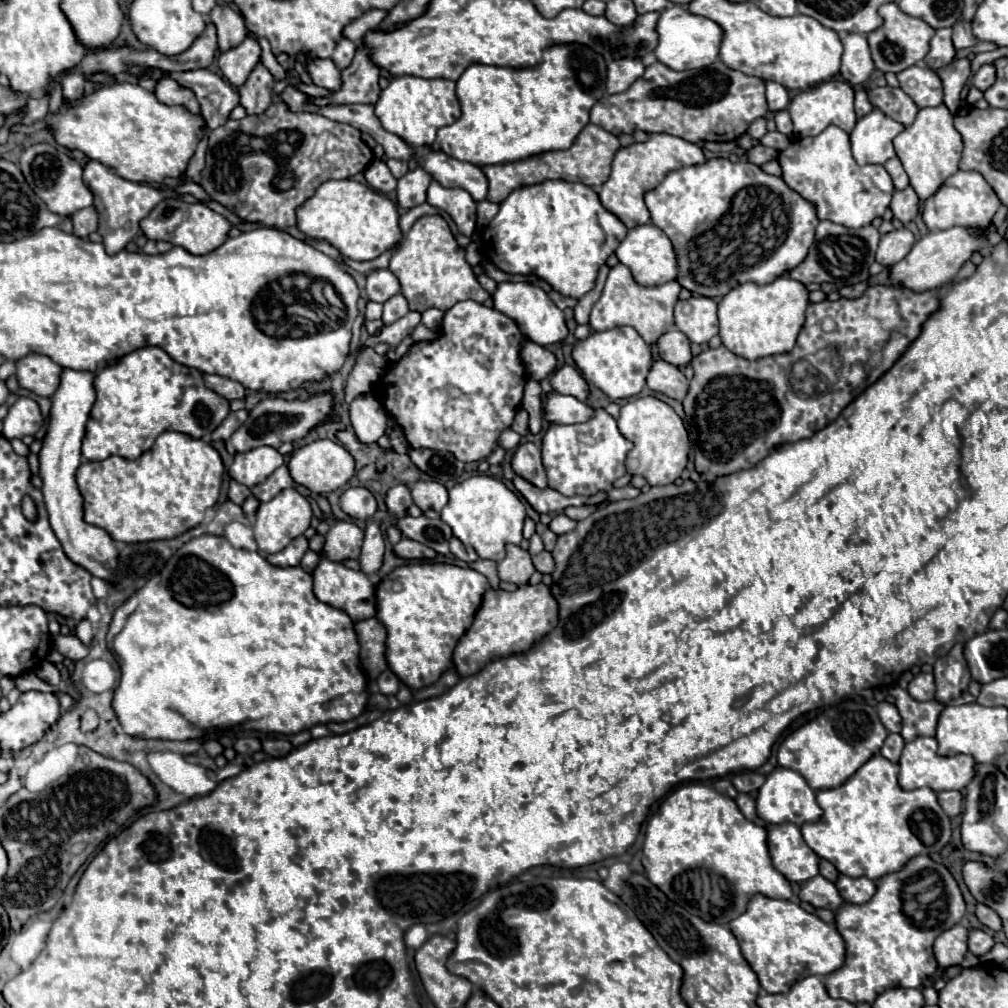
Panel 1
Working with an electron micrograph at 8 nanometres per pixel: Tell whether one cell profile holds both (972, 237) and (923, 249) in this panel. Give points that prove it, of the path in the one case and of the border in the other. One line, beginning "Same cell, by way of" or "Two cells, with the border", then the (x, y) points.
Same cell, by way of (946, 235)

